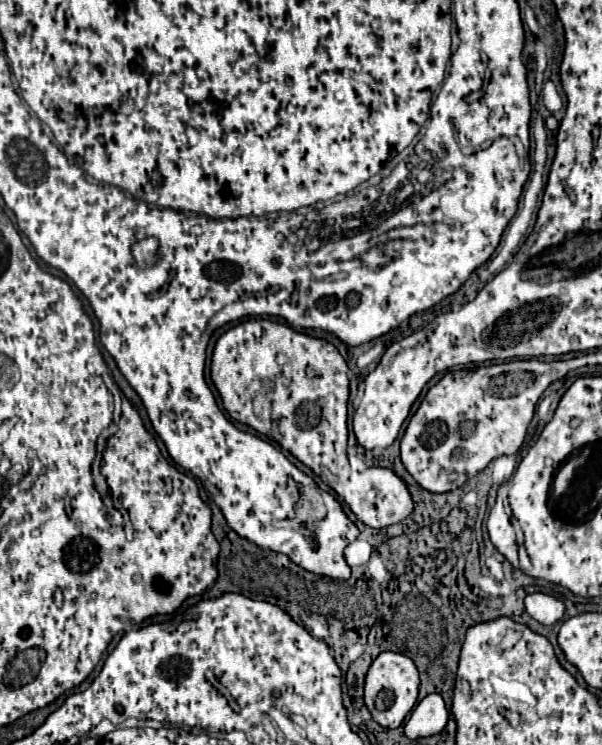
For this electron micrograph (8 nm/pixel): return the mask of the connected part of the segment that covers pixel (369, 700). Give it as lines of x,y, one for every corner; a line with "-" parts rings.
392,651
380,653
372,661
372,665
366,673
366,683
364,683
364,701
366,701
366,707
372,713
374,721
378,721
382,727
390,727
390,729
402,725
404,717
416,705
418,685
420,685
418,669
410,657
404,657
402,653
392,653

